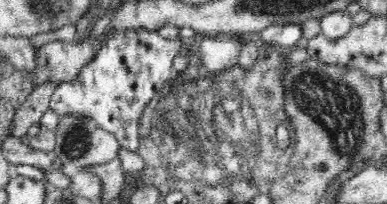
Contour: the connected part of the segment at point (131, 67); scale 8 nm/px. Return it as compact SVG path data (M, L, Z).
M110 32L94 59L79 73L73 83L63 83L52 93L50 109L57 115L67 112L85 114L113 134L127 151L137 152L139 118L145 105L173 77L174 57L185 42L181 38L165 39L157 32Z

